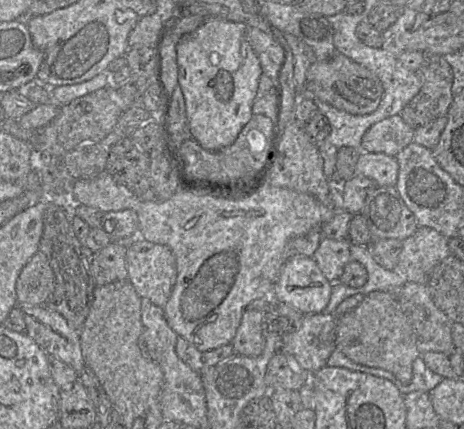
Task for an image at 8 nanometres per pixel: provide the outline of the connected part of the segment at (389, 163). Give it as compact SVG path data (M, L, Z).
M360 151L356 174L371 179L376 186L395 186L399 165L396 157L384 153Z

